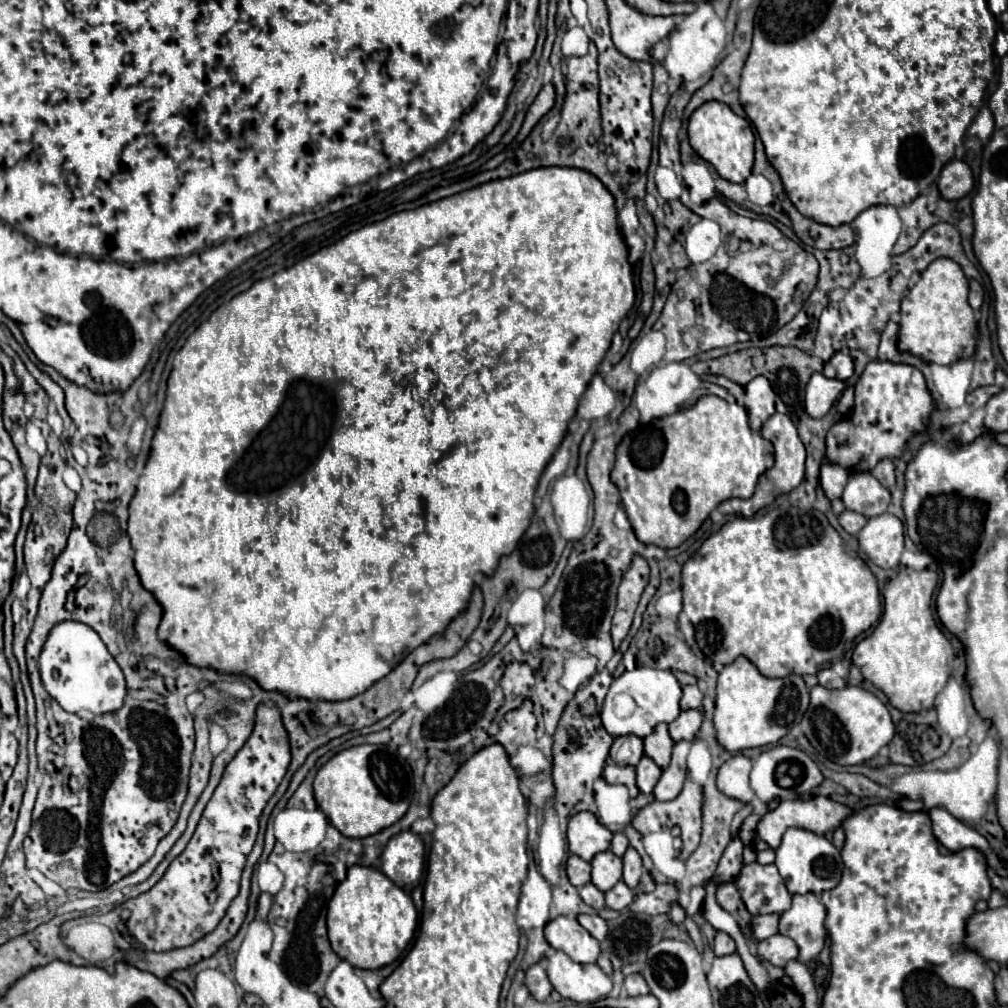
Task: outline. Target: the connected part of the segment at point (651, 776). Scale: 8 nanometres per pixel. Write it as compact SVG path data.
M642 757L642 761L636 765L636 785L640 793L652 795L660 775L662 775L662 769L650 757Z

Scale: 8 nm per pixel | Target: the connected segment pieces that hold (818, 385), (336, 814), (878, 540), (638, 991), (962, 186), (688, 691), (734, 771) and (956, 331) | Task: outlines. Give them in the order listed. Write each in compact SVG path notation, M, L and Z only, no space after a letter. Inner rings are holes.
M814 373L806 385L806 411L812 417L824 417L838 401L842 391L844 383L840 379L828 379L822 373Z
M356 745L334 755L314 779L314 797L328 821L346 837L374 835L404 817L412 803L414 781L406 763L386 745Z
M884 513L868 519L858 533L860 551L878 567L892 569L900 563L904 551L904 525L898 517Z
M640 973L628 975L624 979L624 987L626 987L626 993L630 997L638 997L638 995L648 995L650 993L650 989L648 989L648 985L646 985L646 981L644 981L644 977Z
M958 159L950 161L942 169L940 181L938 181L938 189L944 199L960 199L972 189L972 185L974 185L974 177L970 167Z
M688 685L684 687L684 695L682 695L682 701L680 701L680 707L682 709L700 709L702 707L702 691L696 687L696 685Z
M732 755L726 765L718 771L718 789L728 797L734 797L742 803L750 803L754 799L754 791L750 787L748 775L752 769L752 761L744 755Z
M946 257L932 261L926 267L926 271L920 273L920 281L902 299L900 317L902 319L900 319L900 331L898 331L898 351L902 353L910 353L928 363L952 365L960 359L970 359L976 351L976 319L974 319L972 307L968 305L968 279L964 277L960 265Z

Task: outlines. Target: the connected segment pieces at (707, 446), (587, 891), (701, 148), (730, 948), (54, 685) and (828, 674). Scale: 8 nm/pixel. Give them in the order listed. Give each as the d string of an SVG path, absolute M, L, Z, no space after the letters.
M706 395L690 409L662 417L648 425L640 425L628 433L616 451L612 481L620 489L622 507L642 543L662 549L678 547L706 521L712 509L730 497L748 499L754 493L758 477L774 464L774 448L770 441L752 431L747 411L737 403L728 403L716 395Z
M588 883L588 885L584 885L580 889L580 897L582 897L582 901L586 905L594 907L596 911L600 911L604 907L604 893L596 885L592 885L592 883Z
M708 101L702 109L696 109L688 121L688 137L694 151L714 165L718 175L730 183L744 183L754 165L754 133L746 119L738 117L728 105L720 101Z
M718 931L718 933L716 933L716 939L714 939L714 953L716 953L716 955L730 955L730 953L734 953L734 951L736 951L734 939L732 939L728 933Z
M64 621L50 631L40 655L40 675L50 697L68 713L78 713L82 709L92 711L94 715L114 713L126 699L122 669L108 653L102 639L84 623Z
M834 669L818 671L818 681L820 681L822 687L828 687L828 689L842 689L842 687L846 687L846 681Z

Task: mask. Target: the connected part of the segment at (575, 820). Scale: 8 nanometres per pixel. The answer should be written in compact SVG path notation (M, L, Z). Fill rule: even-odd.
M590 811L576 813L568 821L568 849L584 861L592 861L596 853L608 851L610 841L612 833Z

